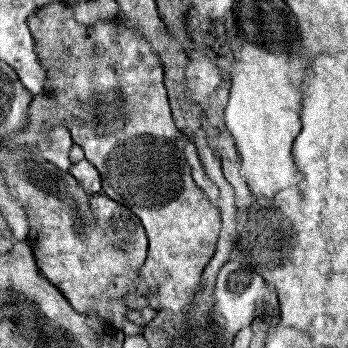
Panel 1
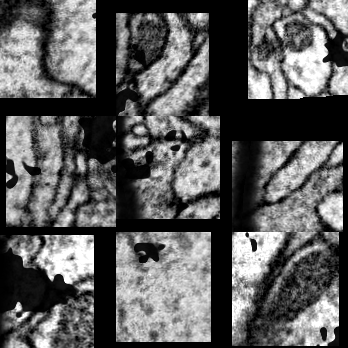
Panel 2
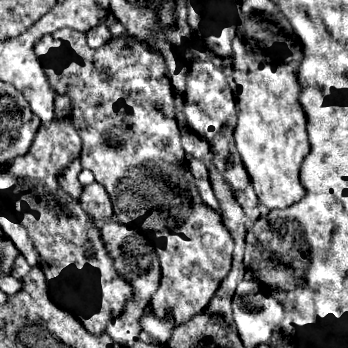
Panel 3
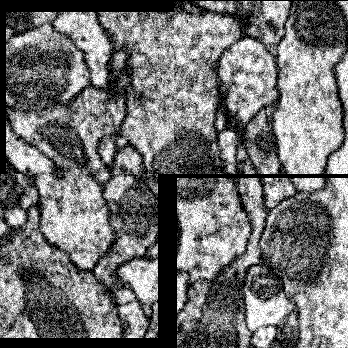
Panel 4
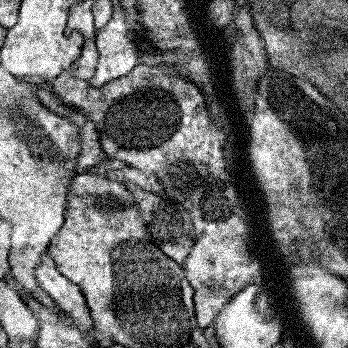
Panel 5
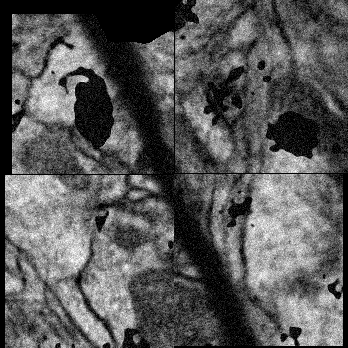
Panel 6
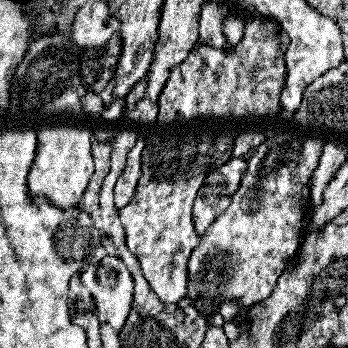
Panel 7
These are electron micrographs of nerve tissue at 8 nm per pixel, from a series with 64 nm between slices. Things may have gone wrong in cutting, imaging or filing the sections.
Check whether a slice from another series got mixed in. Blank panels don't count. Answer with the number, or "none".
none

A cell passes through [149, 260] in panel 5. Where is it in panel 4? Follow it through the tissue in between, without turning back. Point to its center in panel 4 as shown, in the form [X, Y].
[73, 215]

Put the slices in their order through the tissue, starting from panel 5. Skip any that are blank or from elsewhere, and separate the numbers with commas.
5, 6, 2, 7, 1, 3, 4

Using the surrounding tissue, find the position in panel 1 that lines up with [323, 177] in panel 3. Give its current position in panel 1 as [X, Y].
[313, 158]

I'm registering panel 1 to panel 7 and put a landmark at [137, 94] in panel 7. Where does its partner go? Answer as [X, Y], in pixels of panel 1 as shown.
[182, 63]

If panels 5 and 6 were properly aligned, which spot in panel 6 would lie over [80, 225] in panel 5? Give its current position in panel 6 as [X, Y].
[104, 259]

